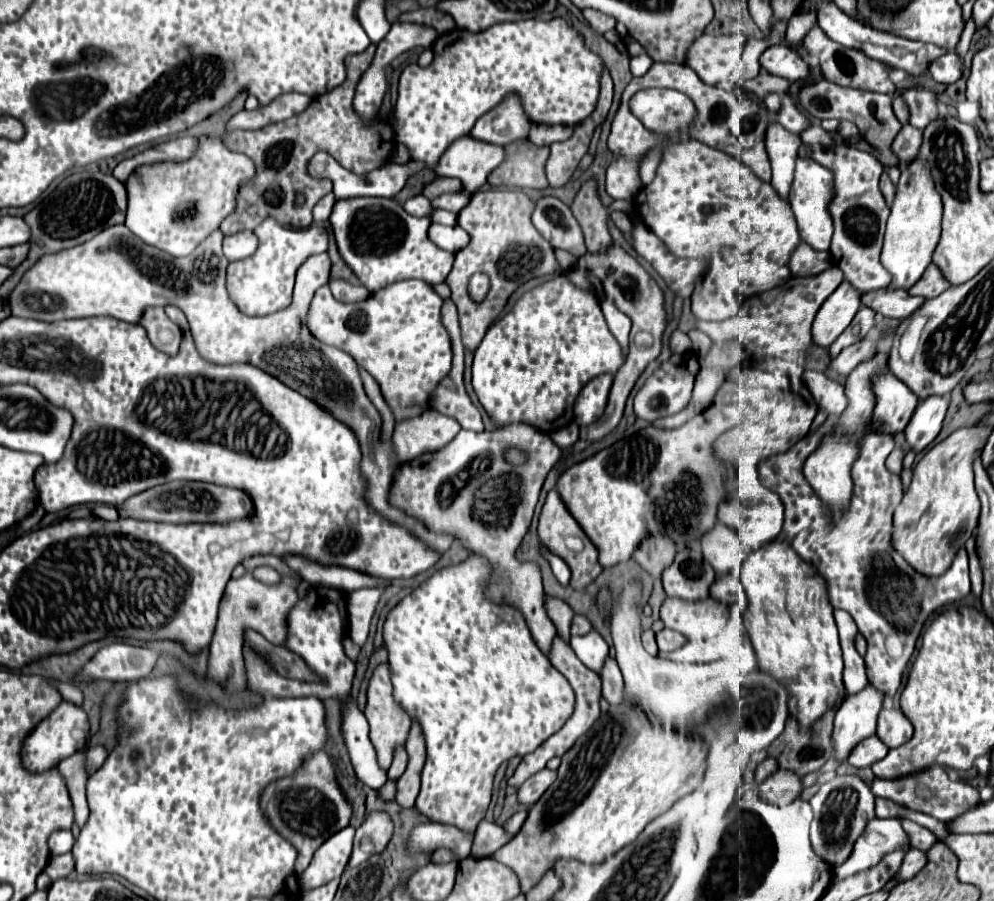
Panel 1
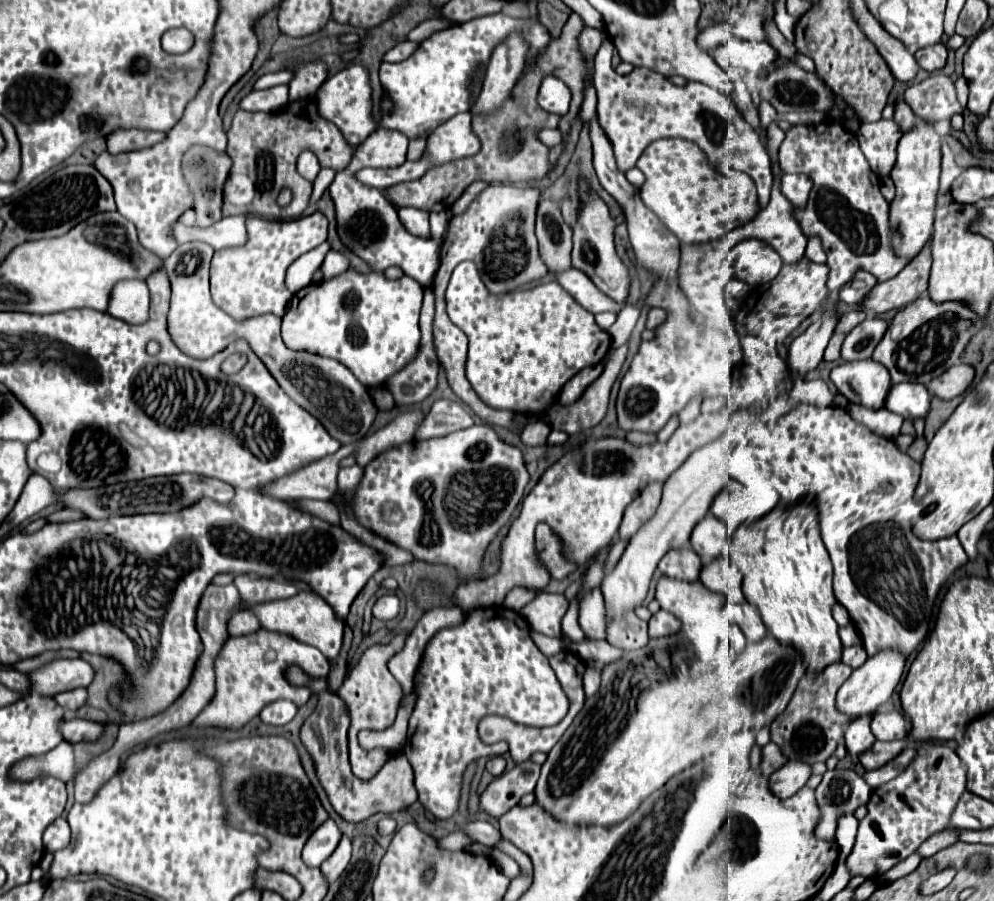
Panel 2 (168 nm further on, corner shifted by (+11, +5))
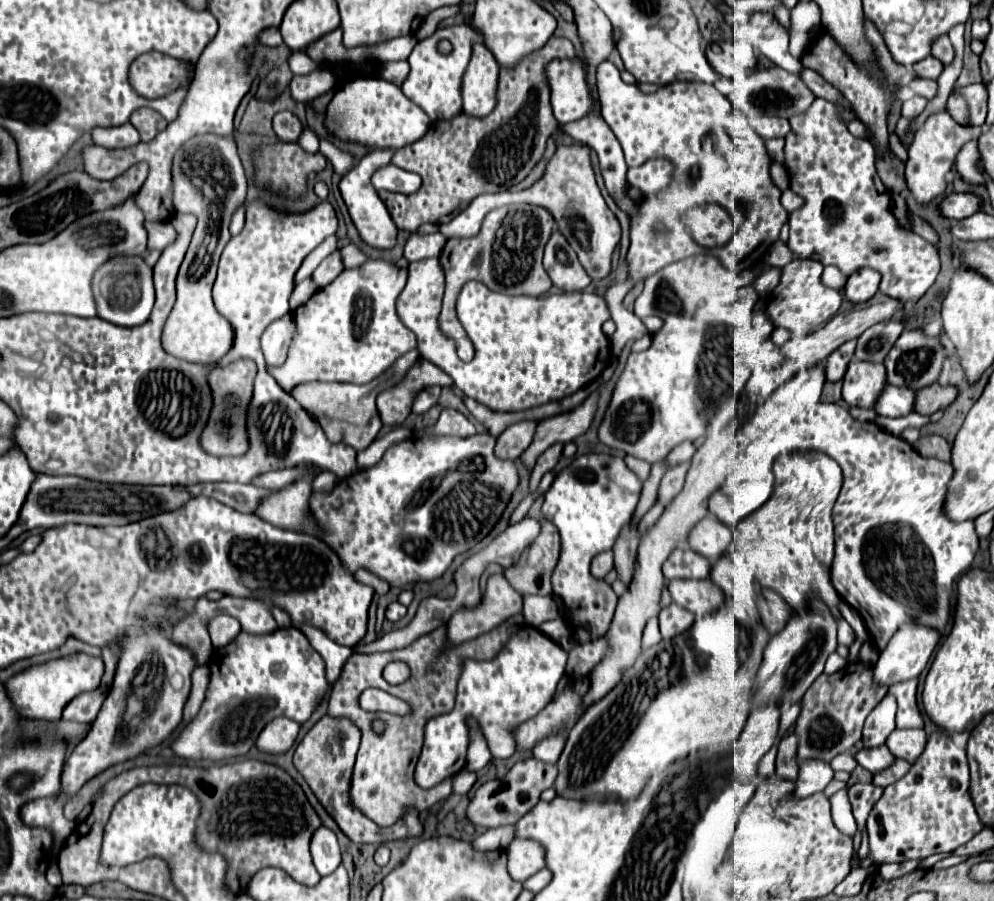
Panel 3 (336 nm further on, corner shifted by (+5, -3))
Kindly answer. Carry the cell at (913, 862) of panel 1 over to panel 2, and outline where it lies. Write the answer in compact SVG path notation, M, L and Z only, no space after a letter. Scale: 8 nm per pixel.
M950 830L950 832L938 832L938 834L932 834L918 850L916 850L916 854L920 854L922 858L930 858L932 854L936 854L938 850L942 850L942 848L946 848L946 846L950 846L950 844L954 844L956 842L956 834Z

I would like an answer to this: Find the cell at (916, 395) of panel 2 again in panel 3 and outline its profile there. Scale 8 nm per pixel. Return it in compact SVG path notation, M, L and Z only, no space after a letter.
M884 386L882 394L878 396L874 410L880 416L906 416L912 412L912 402L914 402L914 390L908 388L898 388L898 386Z

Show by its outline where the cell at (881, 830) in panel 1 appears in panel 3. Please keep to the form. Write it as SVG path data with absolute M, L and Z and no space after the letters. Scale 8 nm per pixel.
M842 788L838 790L832 798L832 818L834 818L834 824L840 832L848 834L848 836L854 836L856 834L856 822L854 822L854 816L852 816L852 808L850 808L850 802L848 802L848 790Z

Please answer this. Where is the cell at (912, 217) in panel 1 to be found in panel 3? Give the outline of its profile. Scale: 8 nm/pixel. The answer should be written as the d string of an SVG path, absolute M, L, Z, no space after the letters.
M946 110L930 114L926 122L918 128L912 146L908 148L908 162L906 162L906 184L918 202L930 202L938 194L946 190L946 172L952 170L954 158L968 142L968 138L976 138L974 130L964 130L958 126Z

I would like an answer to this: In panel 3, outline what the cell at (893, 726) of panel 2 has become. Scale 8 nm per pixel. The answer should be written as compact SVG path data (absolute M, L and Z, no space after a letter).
M894 730L888 740L886 746L890 748L890 752L896 758L902 758L910 764L914 764L918 760L918 756L924 752L928 742L928 736L924 730Z

